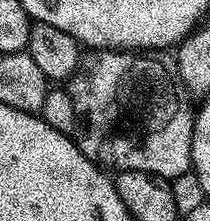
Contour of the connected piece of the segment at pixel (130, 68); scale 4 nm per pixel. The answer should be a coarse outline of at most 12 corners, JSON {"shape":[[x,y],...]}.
{"shape":[[100,51],[66,85],[105,170],[192,169],[194,101],[168,55]]}

